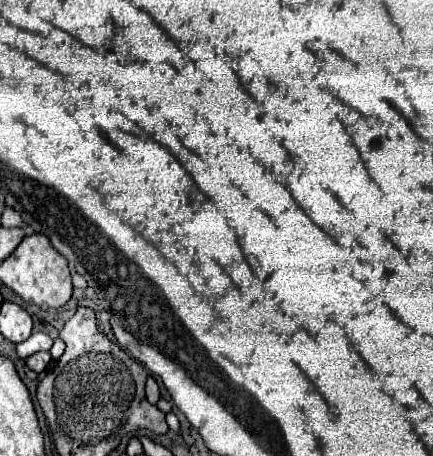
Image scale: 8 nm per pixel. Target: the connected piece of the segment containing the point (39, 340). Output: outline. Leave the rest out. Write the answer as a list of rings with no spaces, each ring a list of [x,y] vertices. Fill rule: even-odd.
[[[35,332],[35,334],[31,334],[31,338],[27,338],[25,342],[17,344],[17,354],[19,354],[19,358],[25,360],[27,356],[31,356],[31,354],[35,354],[35,352],[51,350],[51,346],[53,346],[53,338],[51,338],[49,334],[45,334],[45,332]]]

